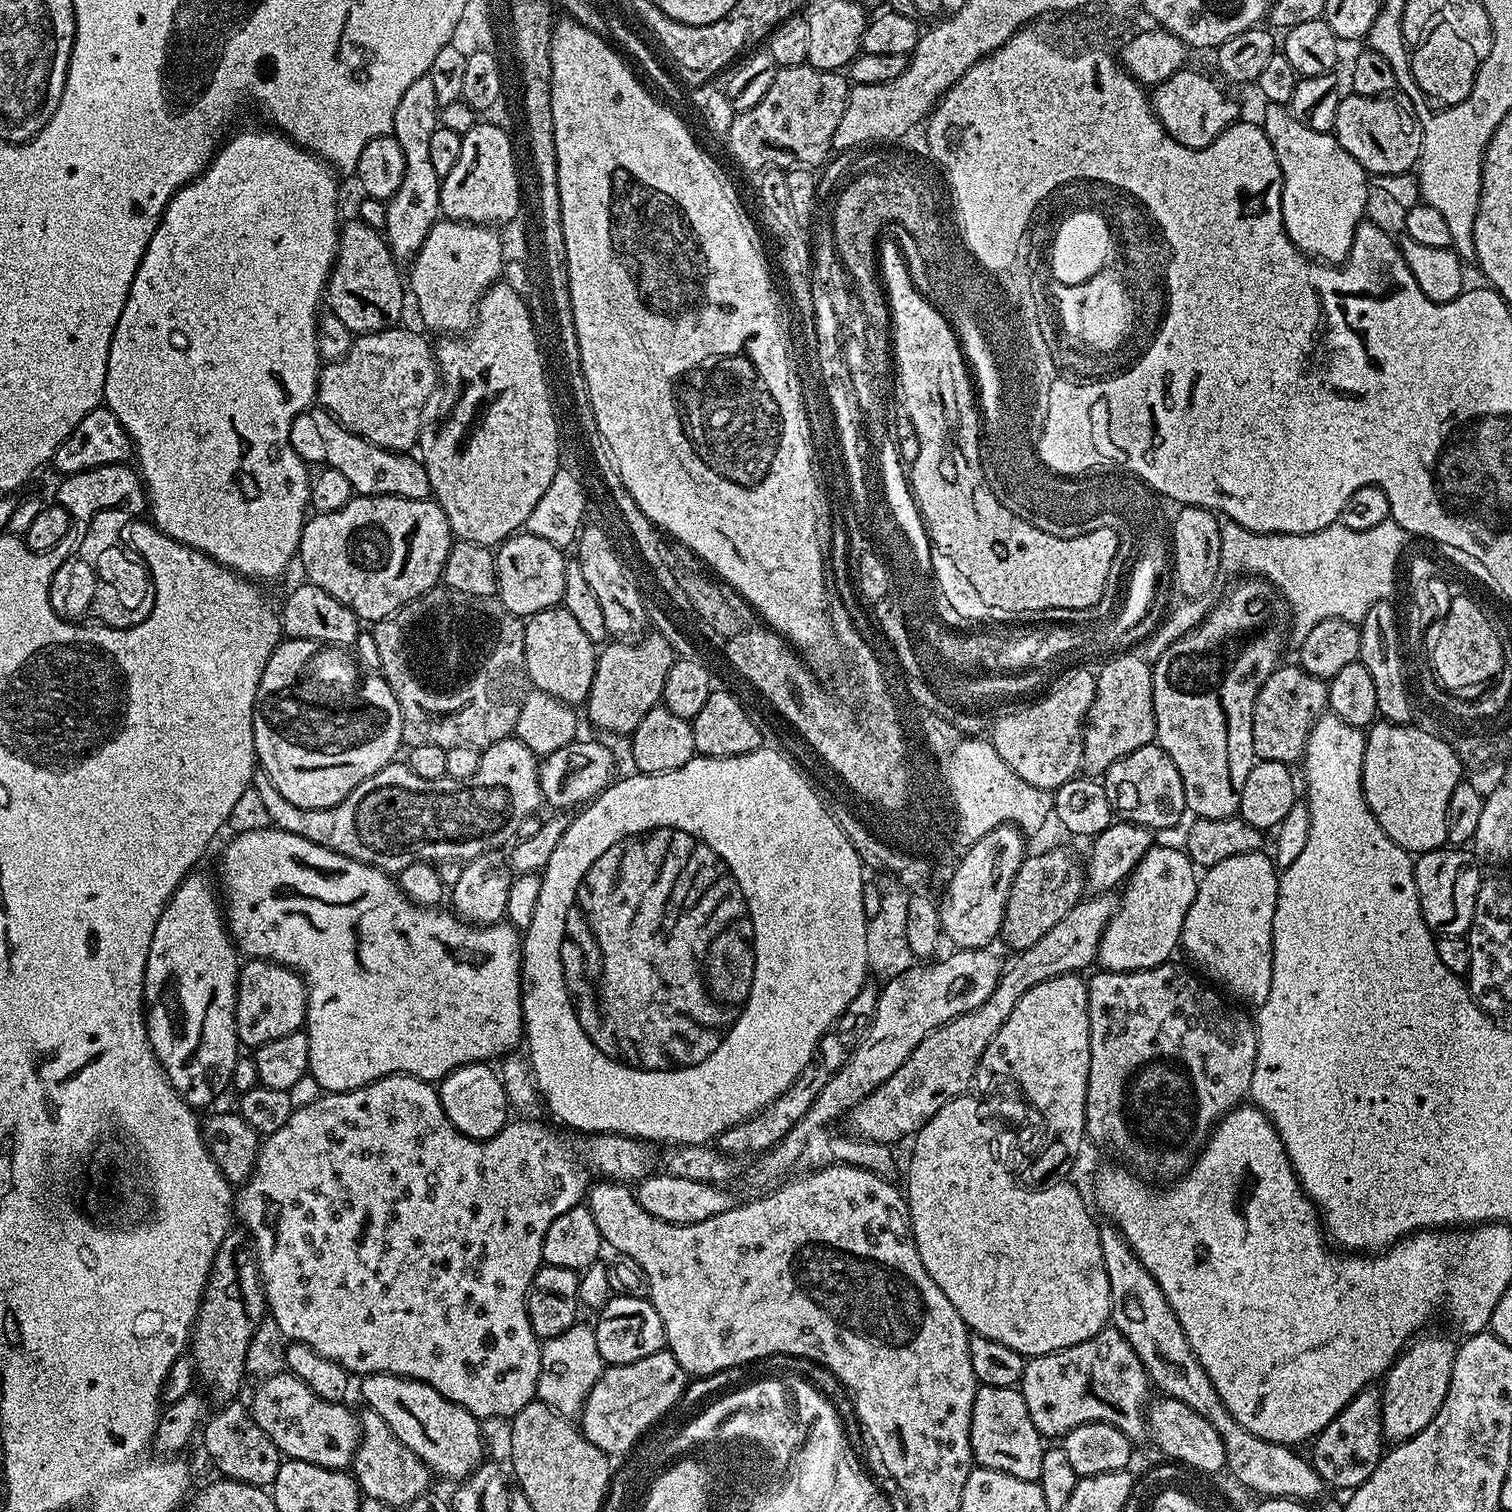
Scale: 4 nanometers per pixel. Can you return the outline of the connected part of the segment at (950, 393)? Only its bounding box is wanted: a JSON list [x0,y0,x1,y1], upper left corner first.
[878,239,1119,620]

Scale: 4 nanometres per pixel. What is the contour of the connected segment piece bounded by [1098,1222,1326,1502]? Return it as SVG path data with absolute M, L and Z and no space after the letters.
M1111 1222L1101 1223L1099 1230L1098 1246L1102 1246L1102 1266L1106 1266L1106 1279L1110 1281L1110 1324L1119 1330L1126 1342L1130 1342L1149 1381L1155 1387L1157 1384L1163 1395L1178 1402L1186 1402L1194 1414L1202 1414L1202 1418L1206 1418L1206 1422L1218 1430L1218 1438L1222 1438L1222 1446L1226 1450L1226 1472L1242 1487L1258 1492L1262 1498L1279 1498L1284 1502L1319 1501L1325 1495L1326 1482L1320 1477L1320 1472L1314 1470L1311 1459L1304 1457L1303 1460L1295 1447L1266 1442L1250 1434L1250 1430L1243 1428L1232 1417L1230 1410L1226 1410L1226 1402L1218 1398L1218 1390L1214 1390L1210 1374L1202 1370L1202 1362L1198 1362L1186 1338L1186 1330L1182 1330L1182 1322L1178 1322L1174 1310L1170 1310L1166 1294L1162 1294L1158 1282L1154 1282L1150 1270L1142 1266L1129 1246L1128 1239Z

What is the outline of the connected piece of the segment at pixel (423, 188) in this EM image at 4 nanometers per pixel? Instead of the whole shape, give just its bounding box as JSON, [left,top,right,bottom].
[383,75,441,258]

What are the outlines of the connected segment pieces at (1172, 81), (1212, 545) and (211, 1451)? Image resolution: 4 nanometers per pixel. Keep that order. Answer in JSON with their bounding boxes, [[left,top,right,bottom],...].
[[1151,70,1240,148],[1170,508,1222,600],[202,1402,282,1489]]

